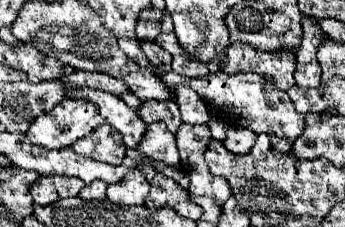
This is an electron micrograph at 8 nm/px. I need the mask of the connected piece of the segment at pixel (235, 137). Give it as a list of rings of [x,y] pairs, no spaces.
[[[228,128],[228,138],[224,146],[236,154],[248,154],[256,142],[256,134],[248,128]]]

